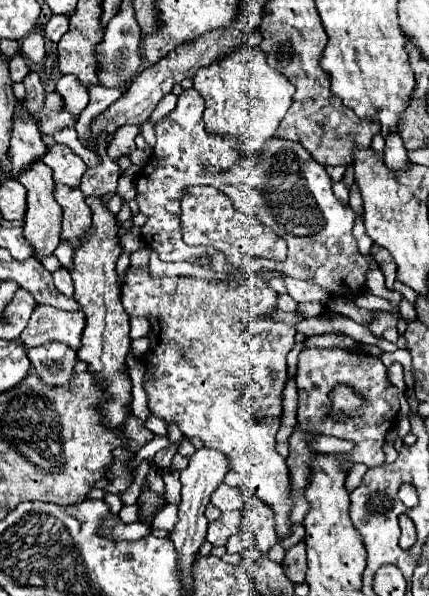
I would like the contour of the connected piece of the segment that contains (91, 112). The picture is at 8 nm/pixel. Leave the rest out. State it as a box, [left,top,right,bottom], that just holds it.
[76,85,122,146]

